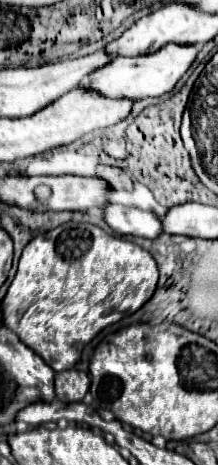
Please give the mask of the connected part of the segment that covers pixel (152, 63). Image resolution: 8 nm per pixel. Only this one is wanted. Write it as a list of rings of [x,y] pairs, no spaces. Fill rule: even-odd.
[[[166,45],[156,53],[138,55],[138,57],[116,57],[114,63],[100,67],[94,75],[88,75],[88,81],[82,87],[94,87],[102,91],[108,99],[144,99],[144,97],[162,97],[174,89],[178,79],[188,71],[196,57],[198,49],[192,45]]]

